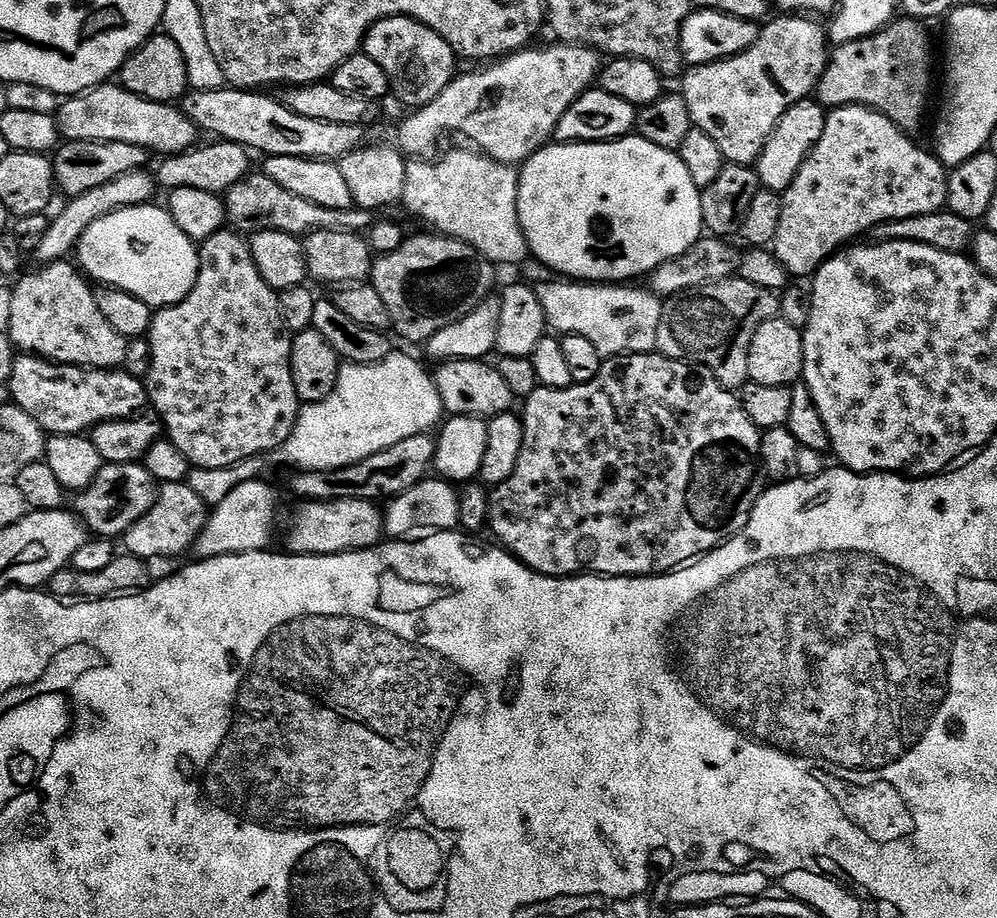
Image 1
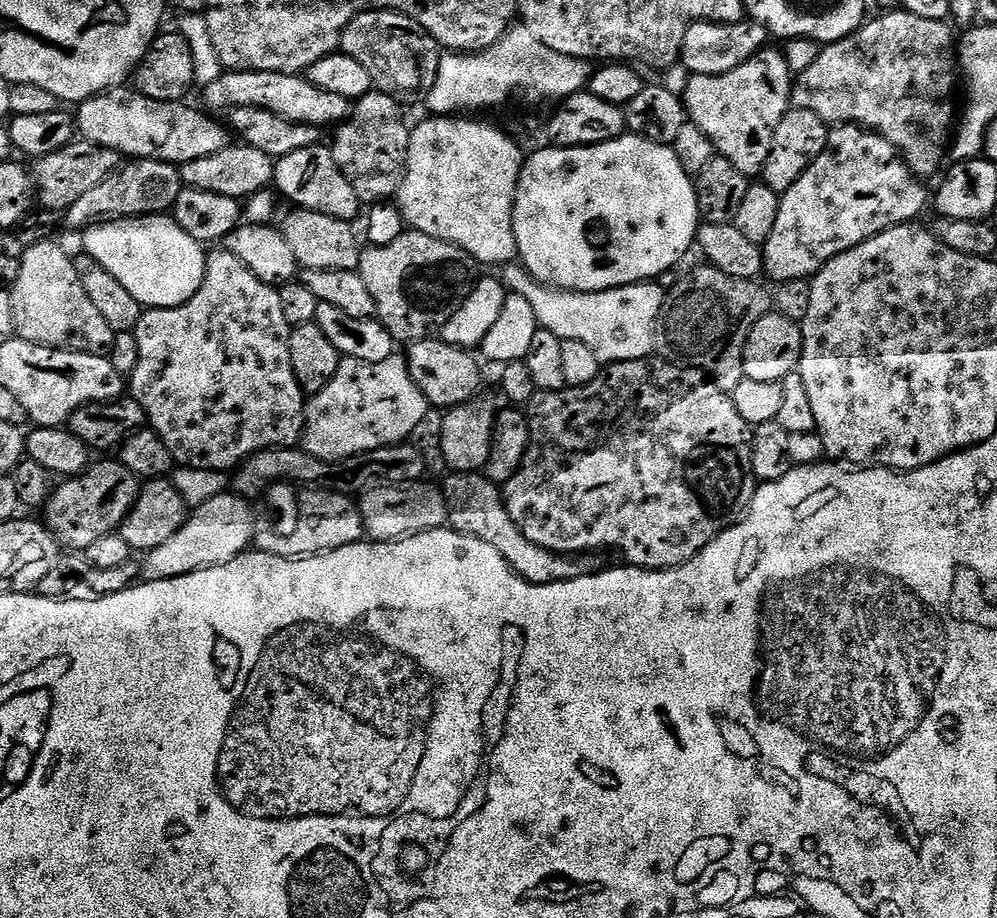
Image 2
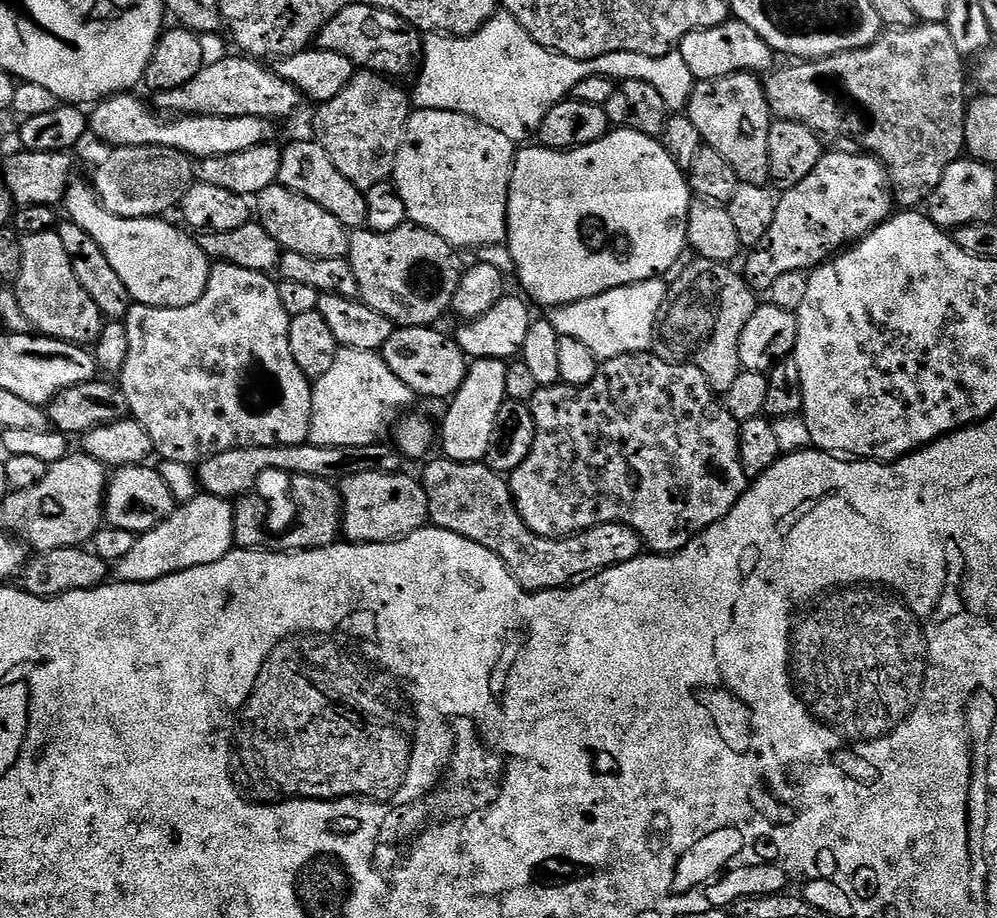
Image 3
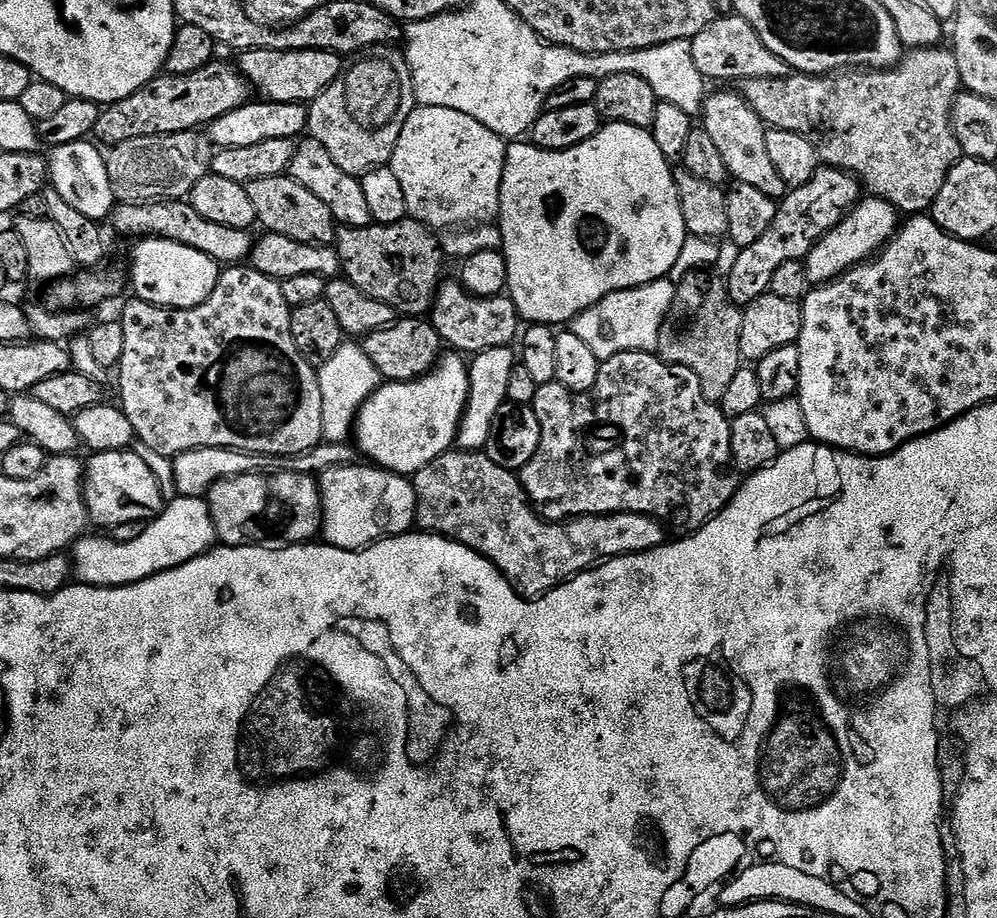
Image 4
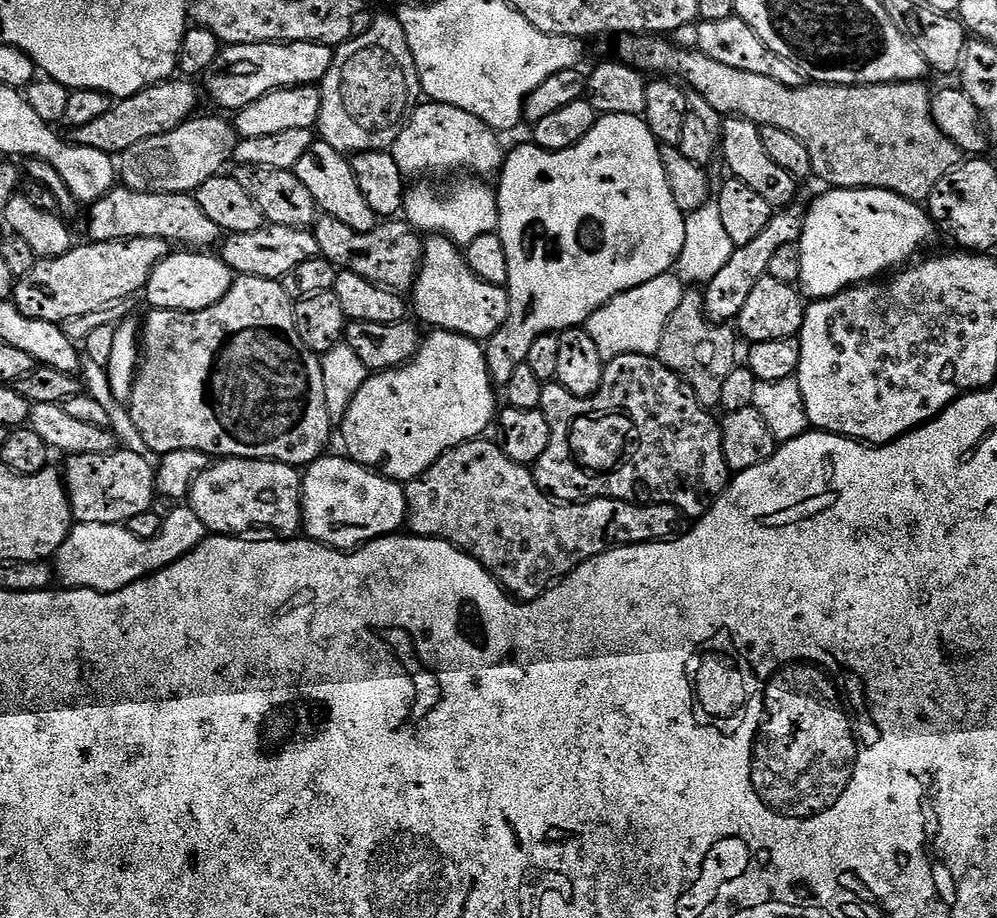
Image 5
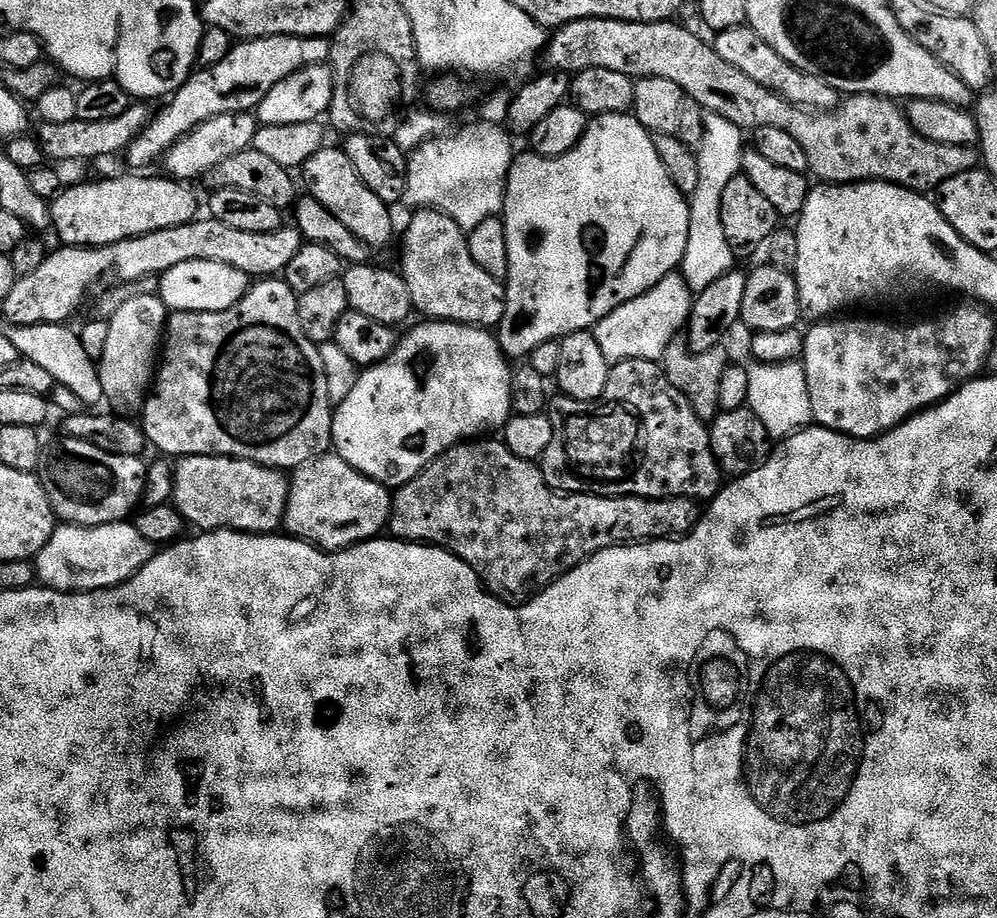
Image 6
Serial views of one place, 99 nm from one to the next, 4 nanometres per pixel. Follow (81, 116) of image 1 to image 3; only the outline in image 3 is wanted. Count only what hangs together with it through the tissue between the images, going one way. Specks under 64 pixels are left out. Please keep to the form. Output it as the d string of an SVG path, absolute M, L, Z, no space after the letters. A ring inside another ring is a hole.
M136 94L109 96L99 101L90 112L90 132L105 140L108 146L129 148L130 146L166 146L185 152L197 161L218 154L238 154L238 150L250 150L273 139L273 121L262 118L226 118L225 116L177 116L165 119L154 111L153 105L139 100Z

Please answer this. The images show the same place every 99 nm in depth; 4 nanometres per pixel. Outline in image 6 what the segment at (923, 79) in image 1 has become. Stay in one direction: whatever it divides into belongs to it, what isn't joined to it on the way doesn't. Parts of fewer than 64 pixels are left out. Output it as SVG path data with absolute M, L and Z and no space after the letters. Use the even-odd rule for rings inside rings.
M586 18L578 22L570 22L564 27L555 29L551 33L550 39L546 44L546 57L548 56L547 67L558 72L567 72L575 74L582 70L614 70L617 74L626 74L631 76L633 81L642 78L667 78L669 82L675 82L684 95L694 98L694 102L698 102L698 106L702 106L705 112L713 112L722 118L726 118L726 122L734 122L734 126L738 126L742 130L755 130L762 126L775 126L777 130L782 130L786 134L791 134L794 139L802 145L802 150L806 150L806 158L808 159L808 172L813 177L817 176L817 181L826 184L866 184L869 182L879 182L882 184L897 184L903 188L908 188L911 192L923 192L925 194L935 193L938 186L942 186L942 182L946 182L946 178L954 178L958 174L966 174L972 168L977 167L978 152L975 147L959 148L958 146L942 146L938 142L930 142L926 138L922 138L922 134L918 134L918 130L914 130L914 126L910 126L905 109L901 107L895 100L888 99L887 96L862 96L852 94L843 102L836 105L835 108L827 112L818 112L807 108L800 108L797 104L790 103L786 98L782 98L778 94L774 94L770 90L766 90L766 86L758 86L758 82L754 82L754 78L749 78L746 74L742 74L742 70L737 70L735 66L730 66L730 62L725 62L719 54L712 49L711 43L705 39L703 35L690 31L683 23L676 24L672 20L663 20L662 22L622 22L621 20L611 20L610 18Z

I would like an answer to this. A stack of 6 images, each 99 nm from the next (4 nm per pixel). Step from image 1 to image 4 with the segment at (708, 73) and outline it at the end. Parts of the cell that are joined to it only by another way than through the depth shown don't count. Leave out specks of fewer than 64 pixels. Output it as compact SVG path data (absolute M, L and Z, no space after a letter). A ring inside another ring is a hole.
M739 91L716 92L713 96L711 93L704 102L702 127L717 144L722 153L722 162L726 162L728 175L735 183L755 186L761 194L766 194L766 198L777 202L788 195L788 184L782 182L782 174L778 174L769 152L766 151L768 128Z

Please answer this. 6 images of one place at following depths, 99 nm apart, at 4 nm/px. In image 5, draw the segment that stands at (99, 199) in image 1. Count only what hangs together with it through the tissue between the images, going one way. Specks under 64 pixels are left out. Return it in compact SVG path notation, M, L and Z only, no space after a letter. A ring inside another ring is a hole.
M193 115L182 126L146 142L137 142L130 150L119 153L120 180L125 188L135 192L195 193L210 178L221 175L235 157L237 134L231 123L220 116Z

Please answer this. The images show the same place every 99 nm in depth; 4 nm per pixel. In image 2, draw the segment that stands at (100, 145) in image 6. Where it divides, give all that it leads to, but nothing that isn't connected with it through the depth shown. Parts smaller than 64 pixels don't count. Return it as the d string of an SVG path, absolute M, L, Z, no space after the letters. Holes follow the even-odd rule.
M226 70L214 82L203 85L202 92L204 92L205 104L203 107L216 114L242 106L254 106L258 110L270 110L270 114L278 114L290 122L314 126L321 130L327 130L328 127L331 129L347 120L352 105L351 101L342 98L342 94L333 94L331 90L322 90L314 86L314 82L310 82L307 75L291 76L278 74L274 70L257 72Z

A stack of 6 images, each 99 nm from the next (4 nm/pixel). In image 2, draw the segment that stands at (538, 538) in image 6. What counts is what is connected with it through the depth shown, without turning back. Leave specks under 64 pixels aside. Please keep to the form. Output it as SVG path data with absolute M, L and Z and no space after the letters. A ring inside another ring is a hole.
M452 472L445 478L444 484L442 483L442 491L448 507L448 524L452 531L473 536L494 546L494 550L504 556L508 565L523 580L532 584L557 584L583 576L593 576L601 571L599 555L565 554L534 546L534 542L530 542L526 534L522 534L518 526L514 526L514 518L510 518L506 510L501 489L493 484L487 475L480 472Z

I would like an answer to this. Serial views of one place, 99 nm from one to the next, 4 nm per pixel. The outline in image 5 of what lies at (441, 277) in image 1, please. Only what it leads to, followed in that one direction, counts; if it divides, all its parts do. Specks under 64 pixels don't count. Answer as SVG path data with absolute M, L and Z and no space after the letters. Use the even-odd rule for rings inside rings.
M317 215L314 221L314 231L318 238L318 250L324 259L330 261L337 270L347 270L374 282L383 288L390 288L393 292L401 294L407 293L415 285L416 276L420 272L420 263L424 253L424 240L421 233L408 225L403 218L388 218L383 222L377 223L374 230L369 232L359 232L350 230L346 222L338 222L338 218L333 216Z

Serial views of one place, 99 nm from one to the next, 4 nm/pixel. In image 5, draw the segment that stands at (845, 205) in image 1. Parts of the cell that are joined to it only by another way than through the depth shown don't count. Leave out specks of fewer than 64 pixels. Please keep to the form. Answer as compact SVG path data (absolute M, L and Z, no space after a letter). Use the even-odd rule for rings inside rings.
M800 202L777 211L770 218L766 230L762 230L762 234L758 234L758 238L754 238L754 242L746 242L746 246L737 248L733 252L730 262L726 262L726 266L722 266L722 270L718 270L718 274L714 274L714 278L708 281L702 295L704 297L704 313L708 315L712 323L727 325L739 317L742 306L746 306L746 297L750 295L750 290L754 290L754 286L758 286L758 282L768 275L770 258L778 250L782 250L782 246L796 244L799 241L804 229L805 211L805 205Z

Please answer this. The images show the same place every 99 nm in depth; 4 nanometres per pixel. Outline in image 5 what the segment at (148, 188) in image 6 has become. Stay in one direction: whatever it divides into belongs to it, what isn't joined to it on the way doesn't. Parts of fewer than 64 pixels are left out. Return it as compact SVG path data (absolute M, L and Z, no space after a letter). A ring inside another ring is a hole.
M123 186L113 187L95 204L91 205L88 216L88 232L93 241L97 240L129 240L130 238L162 238L175 242L180 246L191 246L196 250L208 250L211 244L219 245L222 240L220 228L210 222L202 206L198 206L195 195L186 192L135 192Z

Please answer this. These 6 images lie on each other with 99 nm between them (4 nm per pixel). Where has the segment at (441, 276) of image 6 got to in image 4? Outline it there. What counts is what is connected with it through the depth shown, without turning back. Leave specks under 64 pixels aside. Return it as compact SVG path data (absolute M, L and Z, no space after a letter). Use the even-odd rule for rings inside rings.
M441 283L440 289L436 291L430 323L434 326L434 330L438 330L441 341L447 347L448 344L452 347L449 349L460 354L489 352L495 348L509 347L521 335L522 321L511 296L507 294L487 298L471 296L463 284L448 283Z

